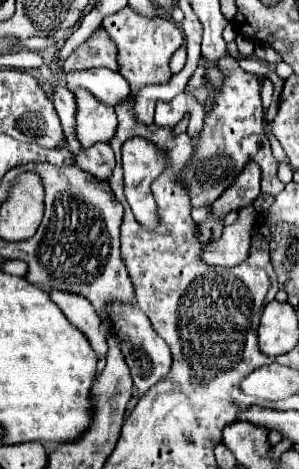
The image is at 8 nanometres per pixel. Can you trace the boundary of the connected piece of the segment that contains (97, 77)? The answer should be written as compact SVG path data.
M89 68L89 70L73 70L65 74L69 90L73 86L87 88L99 102L105 102L107 106L117 106L129 98L133 98L133 92L125 78L119 72L111 72L105 68Z

